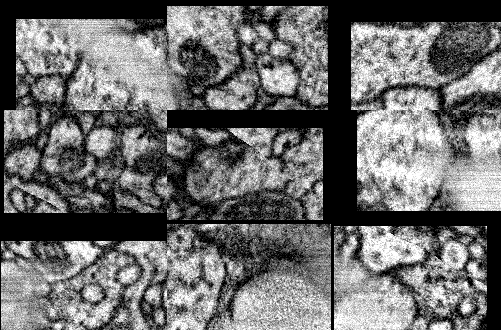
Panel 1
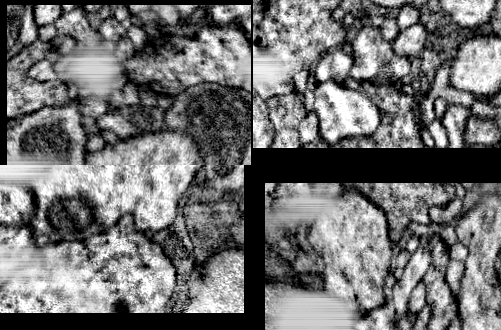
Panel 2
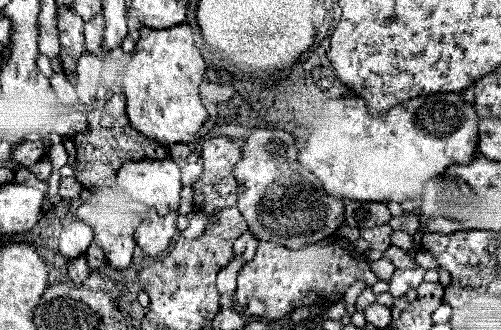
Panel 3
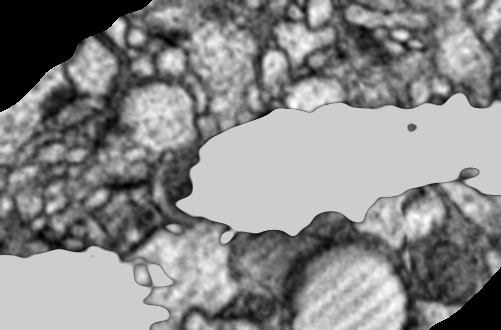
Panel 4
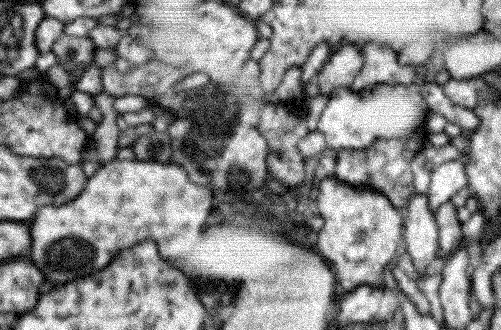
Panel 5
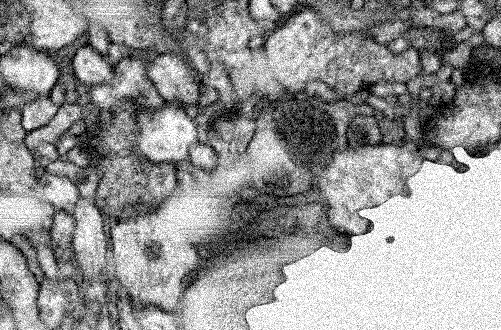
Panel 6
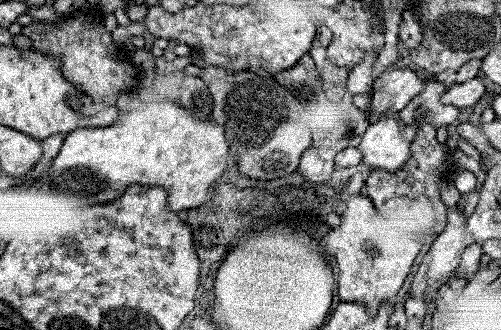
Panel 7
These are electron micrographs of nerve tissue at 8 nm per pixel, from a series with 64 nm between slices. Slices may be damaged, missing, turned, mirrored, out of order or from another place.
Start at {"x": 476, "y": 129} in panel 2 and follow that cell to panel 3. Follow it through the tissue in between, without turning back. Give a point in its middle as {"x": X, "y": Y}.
{"x": 28, "y": 152}

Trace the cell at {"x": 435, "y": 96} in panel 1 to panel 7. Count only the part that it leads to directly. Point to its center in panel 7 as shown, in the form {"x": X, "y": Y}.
{"x": 12, "y": 153}

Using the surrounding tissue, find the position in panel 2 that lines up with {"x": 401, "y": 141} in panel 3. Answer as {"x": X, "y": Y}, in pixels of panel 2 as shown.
{"x": 95, "y": 189}

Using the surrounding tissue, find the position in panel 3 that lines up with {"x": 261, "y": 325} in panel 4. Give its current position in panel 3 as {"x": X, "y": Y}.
{"x": 333, "y": 63}

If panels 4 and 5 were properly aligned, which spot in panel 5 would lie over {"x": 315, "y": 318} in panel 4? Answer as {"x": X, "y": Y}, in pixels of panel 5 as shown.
{"x": 248, "y": 317}

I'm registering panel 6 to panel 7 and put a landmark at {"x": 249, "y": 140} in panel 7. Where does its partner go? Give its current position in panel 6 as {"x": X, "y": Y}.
{"x": 308, "y": 158}

